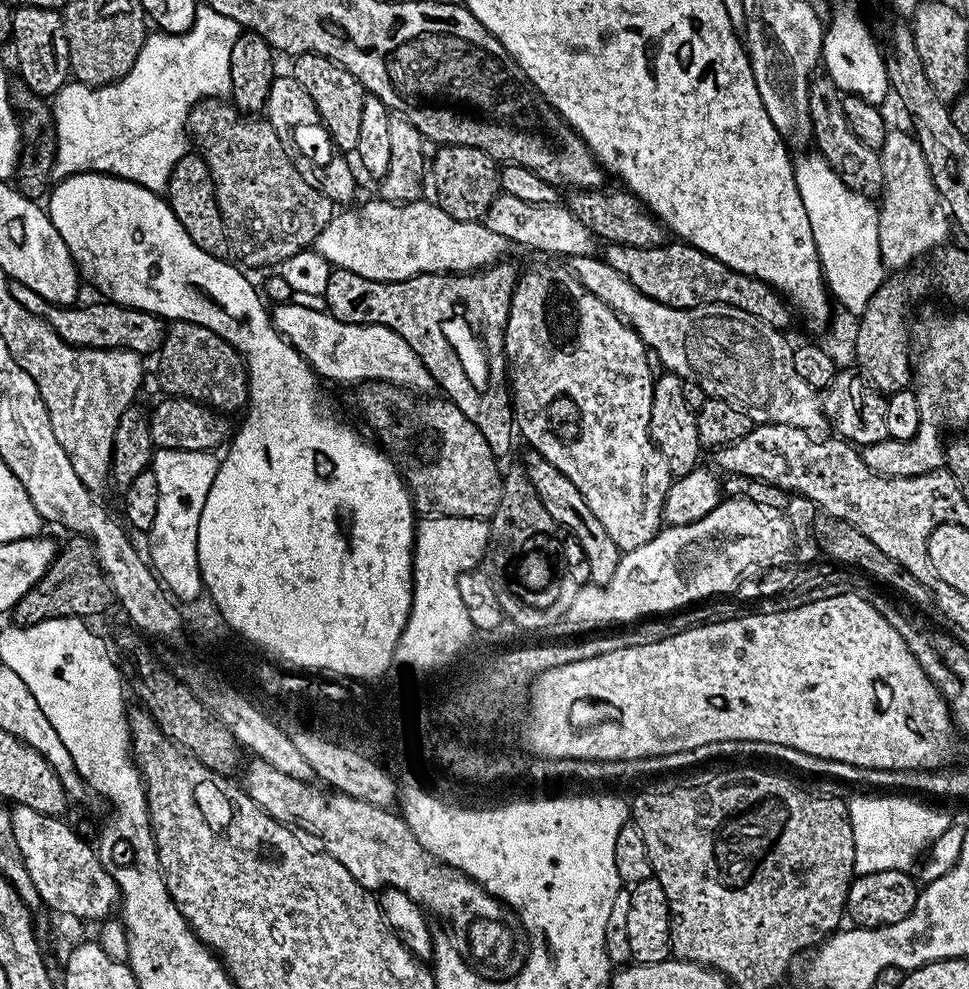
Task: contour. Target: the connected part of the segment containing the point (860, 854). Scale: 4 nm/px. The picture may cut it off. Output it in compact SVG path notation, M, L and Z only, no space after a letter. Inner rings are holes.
M860 794L847 801L854 830L854 873L874 874L878 870L908 870L916 855L927 853L942 834L946 834L950 817L940 808L919 804L919 799L904 794Z

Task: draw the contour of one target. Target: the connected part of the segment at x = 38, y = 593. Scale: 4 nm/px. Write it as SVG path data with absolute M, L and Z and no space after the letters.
M79 534L71 537L68 545L61 547L56 554L56 561L48 567L48 573L18 601L12 609L11 619L17 625L37 624L43 620L57 620L63 616L89 618L96 616L110 600L107 579L100 571L100 562L96 558L96 549L91 539Z

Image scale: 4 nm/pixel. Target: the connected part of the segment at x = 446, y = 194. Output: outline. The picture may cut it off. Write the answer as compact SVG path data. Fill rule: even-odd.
M445 144L435 149L436 153L430 156L430 188L436 191L434 203L450 218L459 220L483 221L485 213L500 192L500 176L498 162L485 151L478 150L474 146L462 146L461 144Z

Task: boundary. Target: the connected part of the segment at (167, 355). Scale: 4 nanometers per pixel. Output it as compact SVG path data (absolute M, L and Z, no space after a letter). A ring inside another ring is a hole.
M177 320L167 325L164 343L158 349L161 393L187 396L224 414L233 414L248 403L248 369L241 353L214 330L198 326L189 320Z

